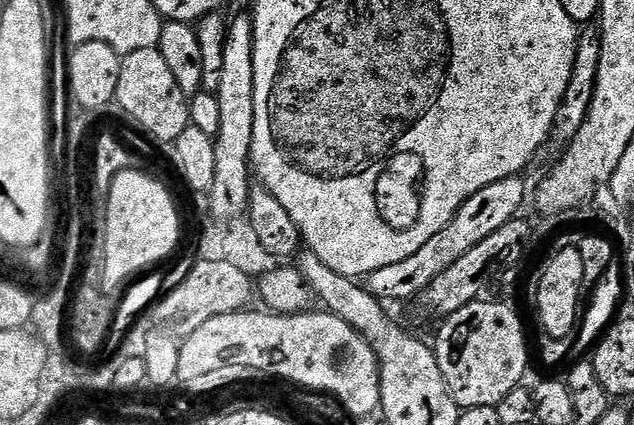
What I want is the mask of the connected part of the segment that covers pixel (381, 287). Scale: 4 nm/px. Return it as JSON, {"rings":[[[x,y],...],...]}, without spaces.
{"rings":[[[518,173],[513,176],[498,178],[497,184],[489,184],[486,188],[481,188],[481,192],[471,192],[469,200],[457,208],[453,220],[437,232],[437,236],[432,236],[422,248],[417,248],[413,256],[401,260],[398,264],[389,264],[389,268],[377,268],[377,272],[366,275],[365,285],[368,292],[380,300],[392,298],[395,302],[403,302],[406,298],[418,299],[423,291],[430,288],[433,280],[445,272],[455,261],[461,260],[469,248],[474,248],[476,244],[481,244],[485,236],[493,236],[497,228],[509,224],[520,213],[523,201],[528,201],[527,182]]]}

